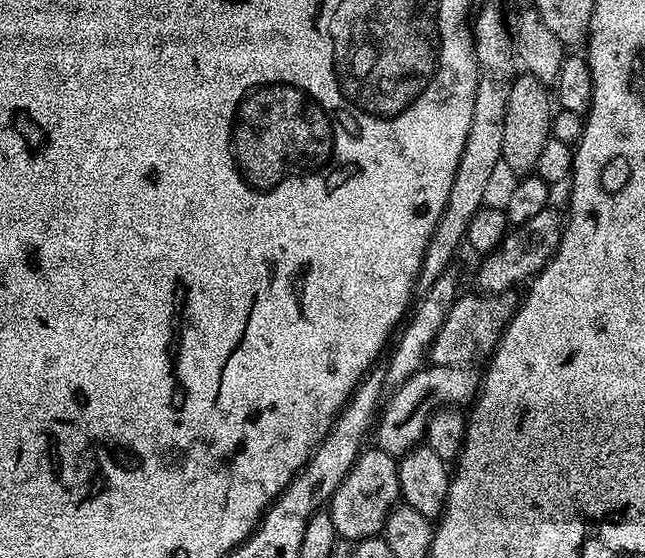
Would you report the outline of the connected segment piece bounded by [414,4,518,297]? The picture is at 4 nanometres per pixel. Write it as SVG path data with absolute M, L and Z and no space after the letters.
M496 4L484 5L480 13L475 13L474 23L471 25L472 45L478 62L478 94L474 94L474 118L470 118L470 134L466 134L466 146L462 146L462 158L458 158L458 170L454 170L454 186L450 186L450 195L446 198L446 206L442 210L442 218L438 218L438 226L434 226L434 234L430 234L430 242L424 251L420 273L416 279L414 289L417 297L426 294L434 282L438 282L438 274L453 267L456 251L465 243L465 236L471 219L480 208L485 207L484 195L488 192L488 183L492 175L502 164L502 129L506 123L506 101L510 98L510 86L514 86L518 75L518 61L516 49L512 47L512 30L504 24L504 12Z

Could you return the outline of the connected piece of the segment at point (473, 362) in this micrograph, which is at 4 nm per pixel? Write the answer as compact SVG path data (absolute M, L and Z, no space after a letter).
M515 291L495 294L461 295L454 302L450 314L446 314L446 322L442 322L442 330L438 330L438 338L434 338L430 360L432 364L450 368L467 368L479 365L491 357L496 343L504 328L512 321L512 315L518 307L518 296Z

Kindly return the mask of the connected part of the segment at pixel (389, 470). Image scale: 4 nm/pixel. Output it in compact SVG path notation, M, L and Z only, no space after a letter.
M372 446L361 451L330 501L334 530L339 539L355 542L383 533L386 518L400 500L399 469L397 457L386 454L381 448Z

